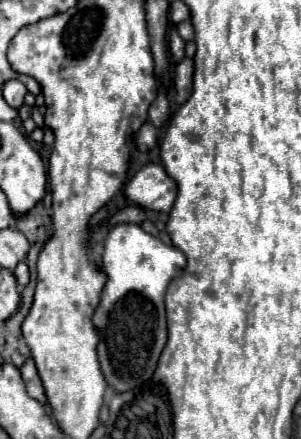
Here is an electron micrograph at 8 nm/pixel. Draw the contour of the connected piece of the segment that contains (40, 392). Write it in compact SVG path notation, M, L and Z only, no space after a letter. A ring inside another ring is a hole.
M28 359L28 363L24 363L24 367L20 367L20 373L22 373L22 379L26 383L26 391L32 399L40 401L40 403L48 403L48 397L44 393L44 385L42 385L42 379L38 375L38 369L34 365L32 359Z

